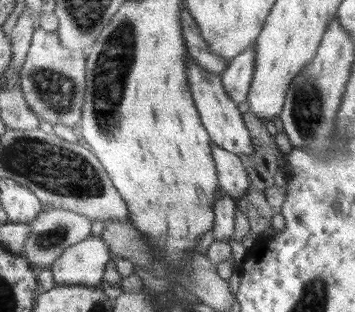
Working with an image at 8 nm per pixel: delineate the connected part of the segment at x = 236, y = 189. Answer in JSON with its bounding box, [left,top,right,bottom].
[210,142,250,199]

